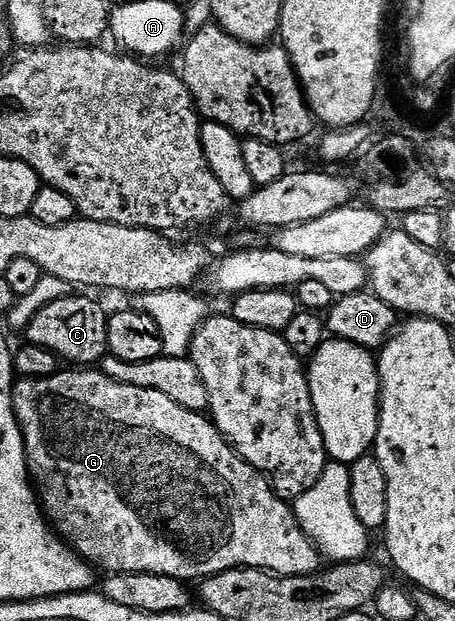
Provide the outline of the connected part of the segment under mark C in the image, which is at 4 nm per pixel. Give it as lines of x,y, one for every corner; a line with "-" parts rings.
71,293
65,295
60,301
52,301
52,305
44,305
36,317
27,325
24,338
31,347
48,349
53,355
57,355
59,360
66,365
98,365
108,354
108,311
105,311
94,299
85,299
85,294

